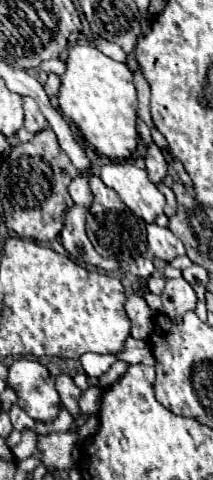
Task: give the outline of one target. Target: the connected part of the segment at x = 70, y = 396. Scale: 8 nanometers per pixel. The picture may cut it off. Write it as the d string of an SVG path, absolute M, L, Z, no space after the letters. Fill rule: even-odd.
M58 375L58 377L56 377L56 391L58 391L60 399L62 399L62 405L64 405L74 417L78 417L78 397L82 395L82 391L74 385L72 377L68 377L68 375Z

